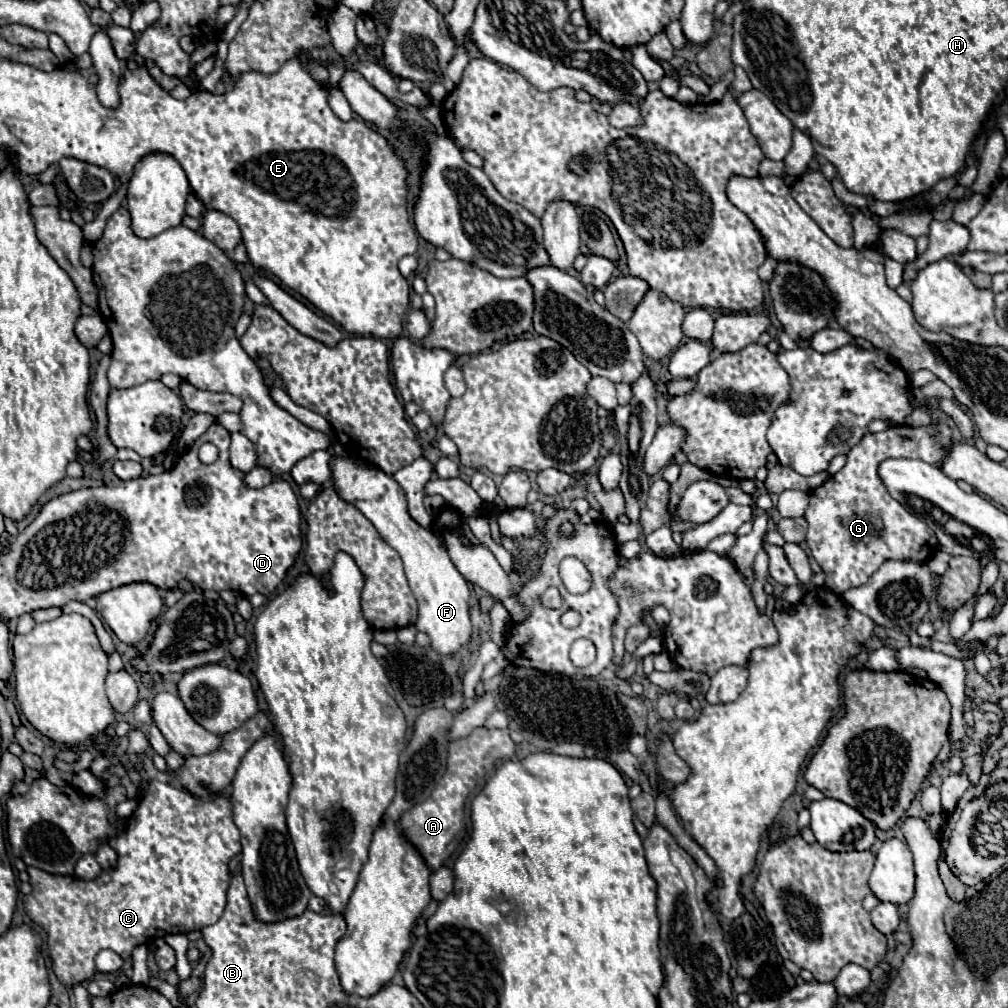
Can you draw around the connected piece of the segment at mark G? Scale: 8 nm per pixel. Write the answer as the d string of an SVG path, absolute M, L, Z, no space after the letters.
M901 424L879 434L865 434L861 442L849 450L847 464L811 492L805 510L807 546L817 564L827 572L827 588L843 594L853 586L861 586L889 558L923 562L935 556L935 532L885 492L877 476L877 464L885 458L905 456L939 466L937 460L941 460L941 444L945 444L945 440L951 440L951 428L945 424L923 428Z

